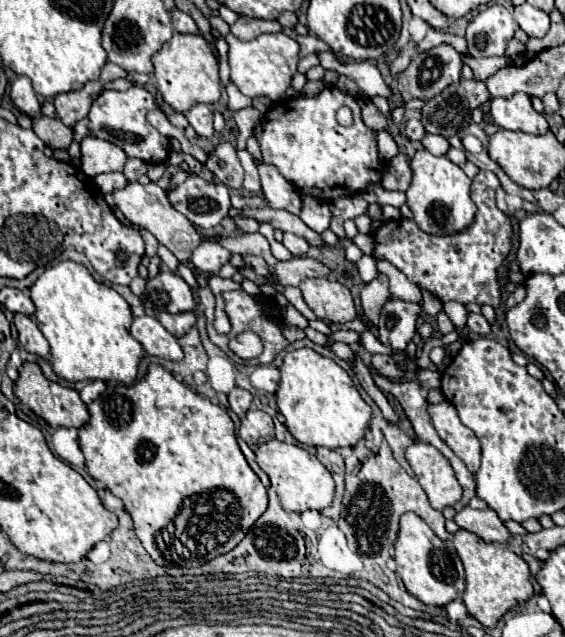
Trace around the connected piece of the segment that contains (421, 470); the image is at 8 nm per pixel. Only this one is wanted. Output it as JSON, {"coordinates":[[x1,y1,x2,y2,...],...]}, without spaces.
{"coordinates":[[415,440,407,448,405,458,435,510,453,506,461,498,461,486,451,464,435,446]]}

